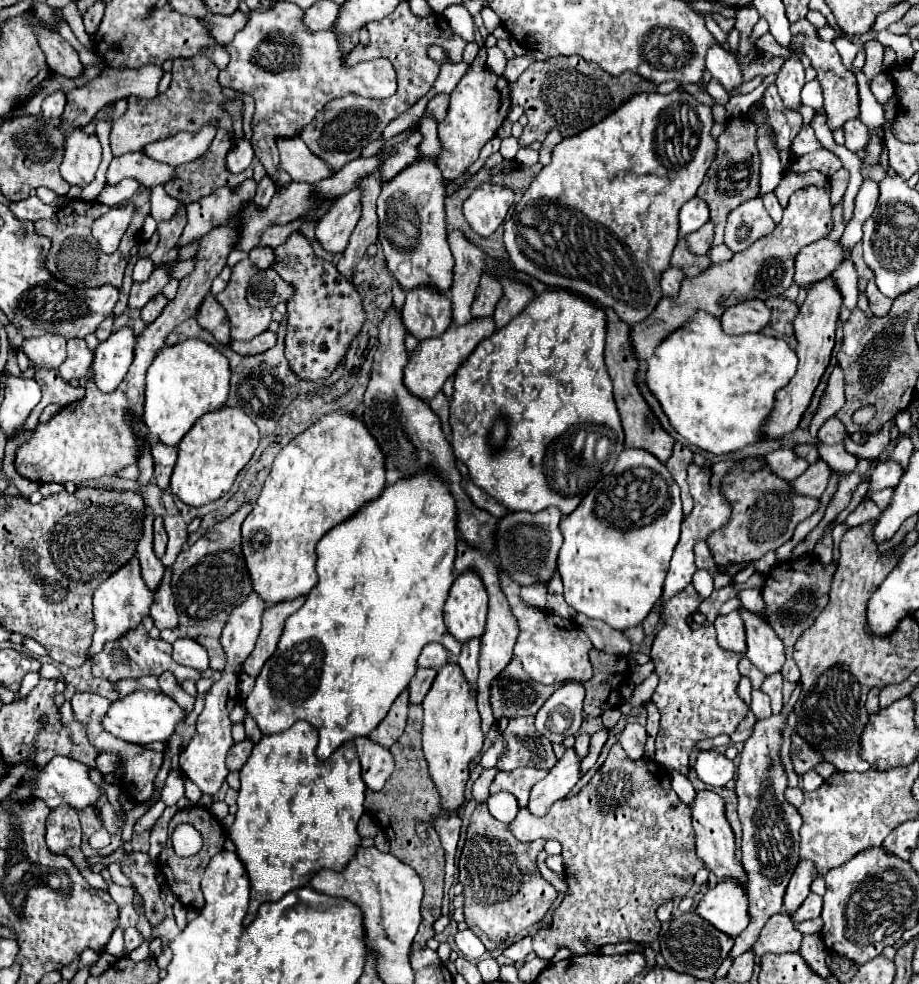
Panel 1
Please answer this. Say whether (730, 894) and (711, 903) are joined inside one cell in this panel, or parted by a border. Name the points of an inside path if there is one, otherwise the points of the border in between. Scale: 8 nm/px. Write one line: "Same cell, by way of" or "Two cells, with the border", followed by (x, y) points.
Same cell, by way of (720, 902)

